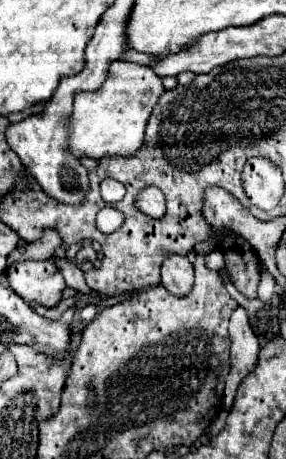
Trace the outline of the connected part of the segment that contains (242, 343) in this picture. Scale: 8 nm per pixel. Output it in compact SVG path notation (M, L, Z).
M238 306L232 312L230 340L232 340L232 352L230 352L232 366L230 366L230 374L228 374L226 390L224 390L224 402L222 402L224 410L230 410L236 396L236 388L240 380L244 378L244 374L248 374L254 368L258 358L258 348L260 348L260 338L252 330L248 322L248 314L242 306Z

